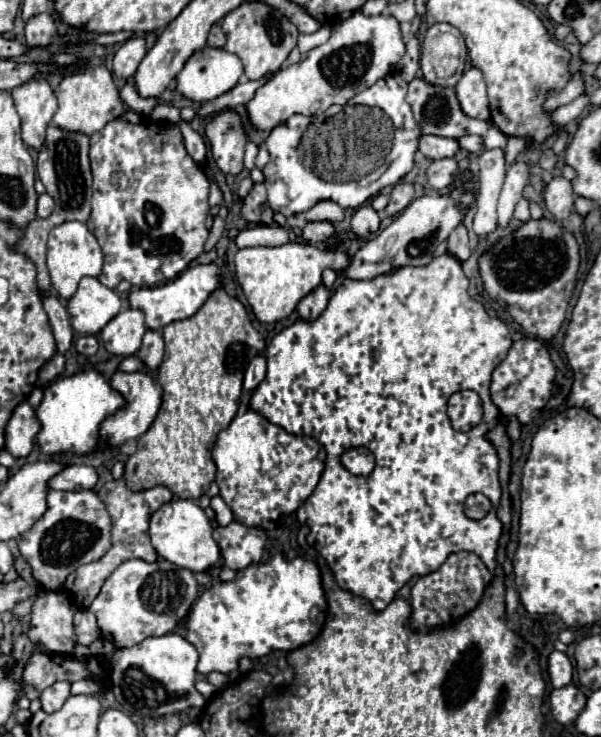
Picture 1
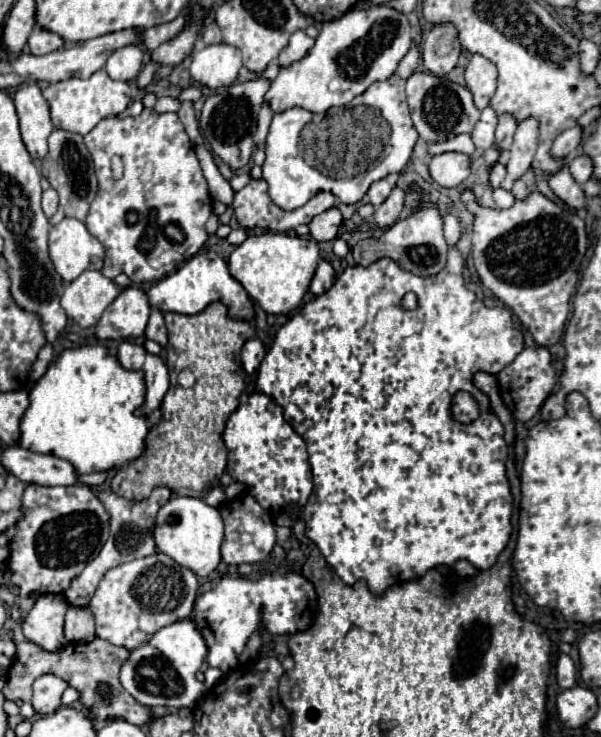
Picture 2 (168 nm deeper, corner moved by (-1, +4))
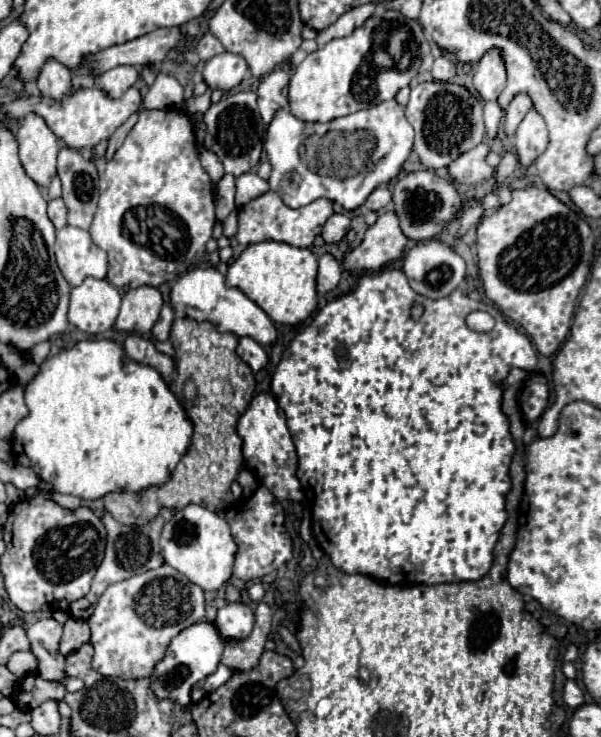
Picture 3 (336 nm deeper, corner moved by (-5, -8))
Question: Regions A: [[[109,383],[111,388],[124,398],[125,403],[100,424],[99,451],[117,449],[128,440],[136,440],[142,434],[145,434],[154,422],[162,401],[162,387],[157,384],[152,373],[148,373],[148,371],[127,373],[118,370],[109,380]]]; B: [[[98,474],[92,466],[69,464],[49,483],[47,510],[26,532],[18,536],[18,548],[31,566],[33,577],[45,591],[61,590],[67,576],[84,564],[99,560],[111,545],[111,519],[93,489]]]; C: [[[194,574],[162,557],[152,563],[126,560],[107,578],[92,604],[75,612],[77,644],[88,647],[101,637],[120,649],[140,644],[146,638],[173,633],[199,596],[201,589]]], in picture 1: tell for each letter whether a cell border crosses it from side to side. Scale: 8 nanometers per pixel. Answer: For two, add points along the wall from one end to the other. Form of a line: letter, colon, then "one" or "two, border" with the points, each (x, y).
A: one
B: two, border (49, 489), (71, 490), (92, 489)
C: two, border (87, 609), (97, 621), (101, 636)

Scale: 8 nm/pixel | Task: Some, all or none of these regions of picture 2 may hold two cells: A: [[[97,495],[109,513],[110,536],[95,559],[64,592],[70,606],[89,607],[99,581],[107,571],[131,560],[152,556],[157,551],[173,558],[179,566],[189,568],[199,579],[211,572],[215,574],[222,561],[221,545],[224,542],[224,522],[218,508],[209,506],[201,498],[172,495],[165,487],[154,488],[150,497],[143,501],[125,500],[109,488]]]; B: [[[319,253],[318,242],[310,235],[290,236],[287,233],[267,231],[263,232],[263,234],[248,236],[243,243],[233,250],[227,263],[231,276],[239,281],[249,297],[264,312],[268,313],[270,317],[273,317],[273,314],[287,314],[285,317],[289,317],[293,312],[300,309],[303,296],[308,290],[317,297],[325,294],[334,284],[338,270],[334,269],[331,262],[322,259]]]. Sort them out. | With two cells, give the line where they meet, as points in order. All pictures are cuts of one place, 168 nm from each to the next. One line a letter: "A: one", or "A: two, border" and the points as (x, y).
A: two, border (172, 495), (158, 509), (154, 517), (152, 535), (155, 547), (158, 550)
B: two, border (322, 259), (316, 265), (314, 274), (310, 279), (309, 289)

